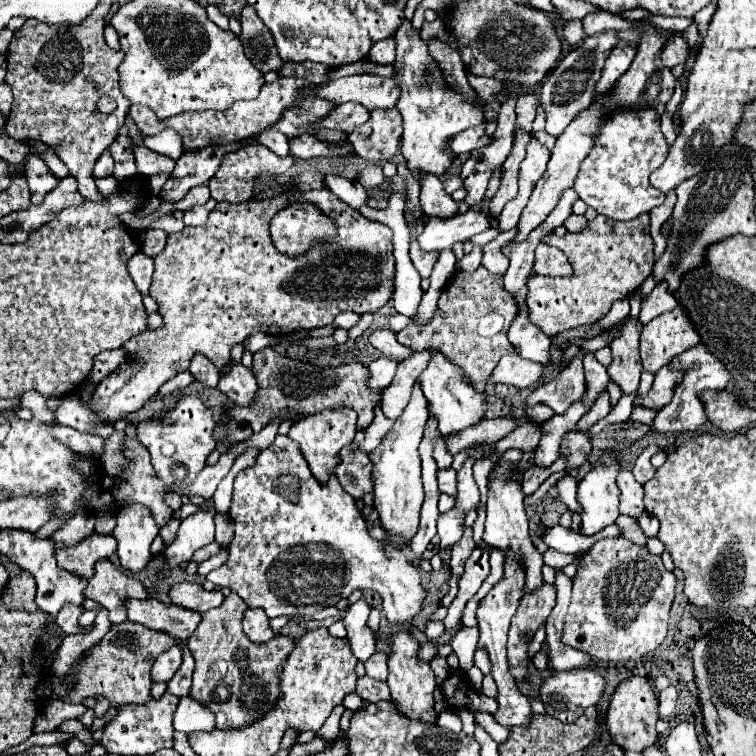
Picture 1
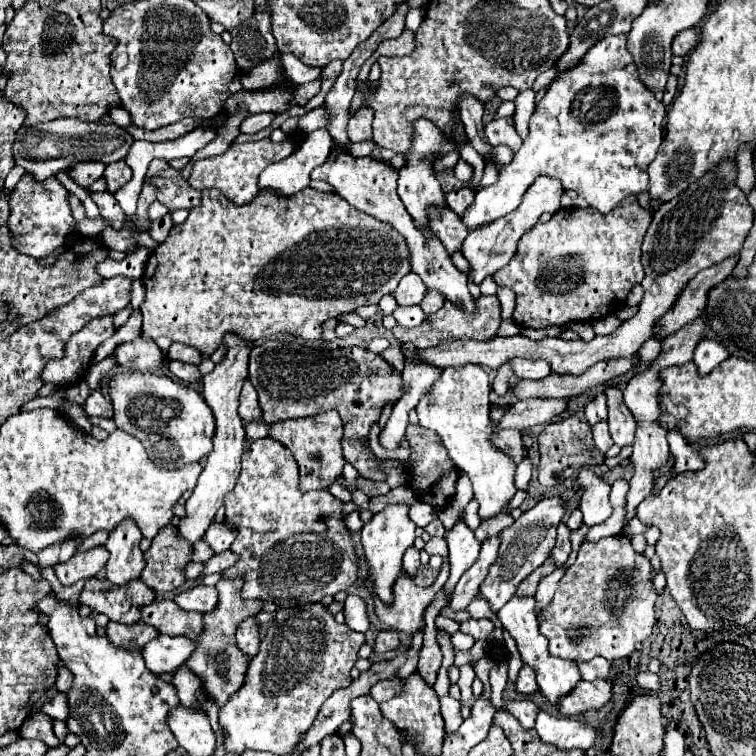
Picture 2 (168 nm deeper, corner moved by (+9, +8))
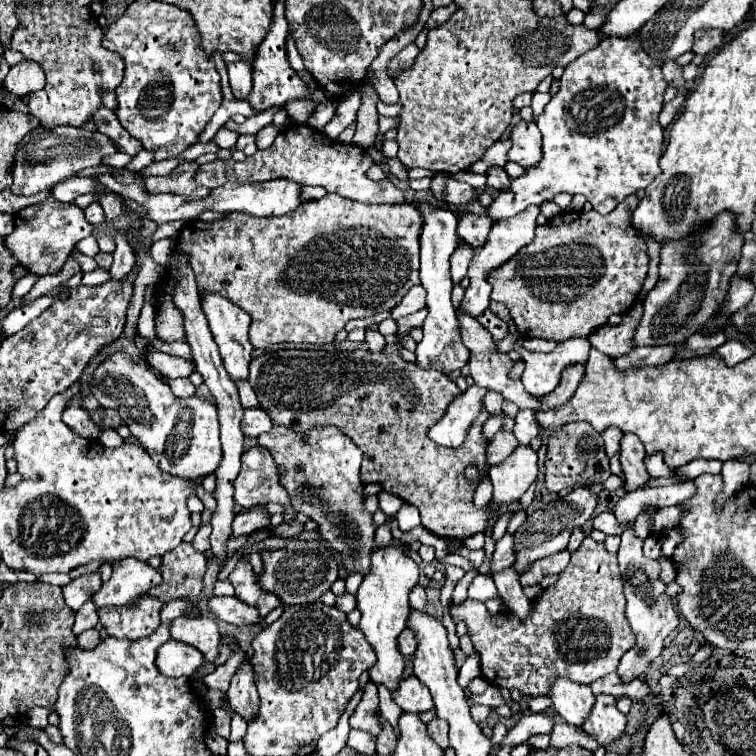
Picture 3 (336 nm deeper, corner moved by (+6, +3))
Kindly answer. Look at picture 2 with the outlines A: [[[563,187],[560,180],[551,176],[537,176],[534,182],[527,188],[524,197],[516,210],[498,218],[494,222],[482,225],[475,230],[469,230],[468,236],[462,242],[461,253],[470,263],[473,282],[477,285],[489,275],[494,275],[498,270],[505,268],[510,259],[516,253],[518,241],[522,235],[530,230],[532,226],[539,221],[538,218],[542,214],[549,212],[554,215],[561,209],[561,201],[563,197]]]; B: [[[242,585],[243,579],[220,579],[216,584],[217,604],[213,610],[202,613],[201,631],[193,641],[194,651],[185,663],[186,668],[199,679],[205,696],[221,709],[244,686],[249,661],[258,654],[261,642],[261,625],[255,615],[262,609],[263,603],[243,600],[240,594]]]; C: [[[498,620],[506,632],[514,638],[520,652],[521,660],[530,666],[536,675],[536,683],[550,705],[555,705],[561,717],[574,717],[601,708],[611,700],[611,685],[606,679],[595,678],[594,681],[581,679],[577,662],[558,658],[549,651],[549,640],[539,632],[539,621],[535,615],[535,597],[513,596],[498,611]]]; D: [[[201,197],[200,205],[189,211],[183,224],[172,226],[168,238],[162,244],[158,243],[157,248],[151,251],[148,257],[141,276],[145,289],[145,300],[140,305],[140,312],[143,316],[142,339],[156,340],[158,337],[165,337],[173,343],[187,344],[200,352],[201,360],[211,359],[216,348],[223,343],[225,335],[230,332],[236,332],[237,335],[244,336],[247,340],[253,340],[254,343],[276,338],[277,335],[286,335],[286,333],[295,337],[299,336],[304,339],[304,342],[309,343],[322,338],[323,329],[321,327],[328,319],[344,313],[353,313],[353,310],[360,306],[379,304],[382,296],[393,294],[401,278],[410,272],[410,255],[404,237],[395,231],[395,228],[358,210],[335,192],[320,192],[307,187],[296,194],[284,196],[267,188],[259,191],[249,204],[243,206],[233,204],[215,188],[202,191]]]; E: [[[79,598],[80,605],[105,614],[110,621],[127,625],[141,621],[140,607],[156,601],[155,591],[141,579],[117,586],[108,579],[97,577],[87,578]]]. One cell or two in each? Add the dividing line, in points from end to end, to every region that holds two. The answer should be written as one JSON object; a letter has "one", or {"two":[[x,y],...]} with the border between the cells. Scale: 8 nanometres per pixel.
{"A":"one","B":{"two":[[254,615],[245,616],[237,625],[235,632],[236,644],[249,659]]},"C":{"two":[[581,679],[562,695],[556,704]]},"D":"one","E":"one"}

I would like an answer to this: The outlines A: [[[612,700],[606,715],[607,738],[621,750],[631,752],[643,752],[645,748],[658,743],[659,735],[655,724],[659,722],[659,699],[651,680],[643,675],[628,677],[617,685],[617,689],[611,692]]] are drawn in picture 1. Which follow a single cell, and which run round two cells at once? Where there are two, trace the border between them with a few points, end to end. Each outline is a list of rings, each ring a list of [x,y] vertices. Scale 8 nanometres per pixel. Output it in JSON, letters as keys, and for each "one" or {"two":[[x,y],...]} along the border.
{"A":"one"}

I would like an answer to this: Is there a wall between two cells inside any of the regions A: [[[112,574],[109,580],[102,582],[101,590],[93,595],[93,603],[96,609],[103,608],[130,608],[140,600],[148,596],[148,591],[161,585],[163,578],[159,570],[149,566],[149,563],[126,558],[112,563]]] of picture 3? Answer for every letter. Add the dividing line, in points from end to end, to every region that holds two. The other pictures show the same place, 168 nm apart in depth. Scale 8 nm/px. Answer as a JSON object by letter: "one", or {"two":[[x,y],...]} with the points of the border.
{"A":"one"}

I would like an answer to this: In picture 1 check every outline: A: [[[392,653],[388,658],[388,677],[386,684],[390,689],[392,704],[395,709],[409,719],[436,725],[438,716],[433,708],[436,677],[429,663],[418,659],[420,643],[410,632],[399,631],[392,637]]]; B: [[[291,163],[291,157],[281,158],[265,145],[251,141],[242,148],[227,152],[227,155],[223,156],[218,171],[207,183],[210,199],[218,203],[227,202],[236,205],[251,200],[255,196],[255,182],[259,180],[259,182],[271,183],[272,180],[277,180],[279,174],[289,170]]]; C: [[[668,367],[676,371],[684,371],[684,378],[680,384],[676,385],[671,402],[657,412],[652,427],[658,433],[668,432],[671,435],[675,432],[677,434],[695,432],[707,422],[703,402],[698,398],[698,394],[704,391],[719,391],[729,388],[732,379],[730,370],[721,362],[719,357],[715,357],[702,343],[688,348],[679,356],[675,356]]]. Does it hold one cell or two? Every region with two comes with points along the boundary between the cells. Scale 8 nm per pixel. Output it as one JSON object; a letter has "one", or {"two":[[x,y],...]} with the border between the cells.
{"A":"one","B":"one","C":"one"}

